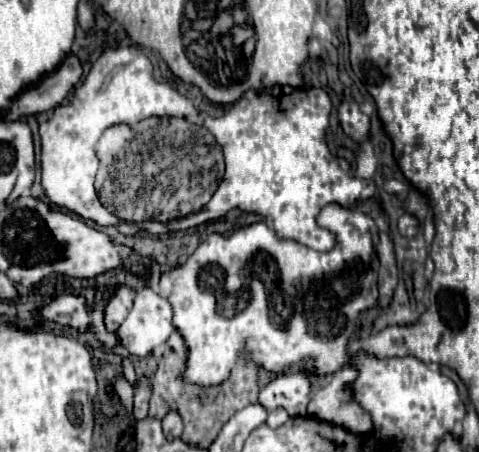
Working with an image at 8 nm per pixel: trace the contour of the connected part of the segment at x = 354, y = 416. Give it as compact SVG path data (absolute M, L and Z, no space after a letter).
M344 365L340 371L332 375L332 381L312 395L308 403L308 415L316 415L318 419L330 421L334 425L342 425L352 433L370 435L372 433L372 419L370 415L352 399L350 391L346 389L348 383L356 379L356 371Z

